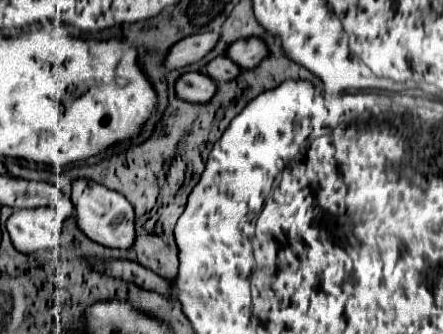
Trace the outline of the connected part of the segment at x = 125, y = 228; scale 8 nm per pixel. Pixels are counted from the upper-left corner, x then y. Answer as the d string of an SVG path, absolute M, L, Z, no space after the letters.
M77 179L71 187L71 203L77 211L77 225L89 239L115 249L129 249L129 245L133 245L133 207L121 193L111 191L91 179Z

